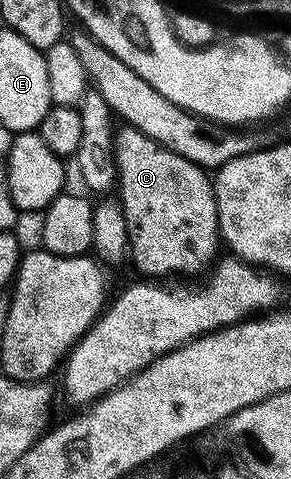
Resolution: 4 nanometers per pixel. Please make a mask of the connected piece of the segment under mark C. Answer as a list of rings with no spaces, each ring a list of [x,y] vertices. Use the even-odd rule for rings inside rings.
[[[127,124],[119,125],[114,132],[114,168],[116,198],[126,221],[128,258],[142,273],[139,275],[150,280],[166,280],[171,277],[169,274],[198,274],[203,269],[202,274],[220,254],[217,196],[211,175],[192,160],[169,151]]]

